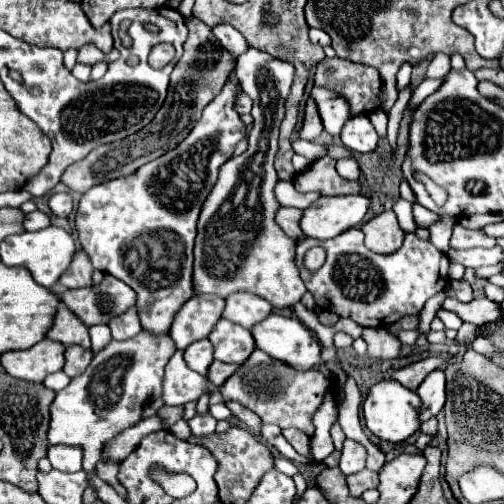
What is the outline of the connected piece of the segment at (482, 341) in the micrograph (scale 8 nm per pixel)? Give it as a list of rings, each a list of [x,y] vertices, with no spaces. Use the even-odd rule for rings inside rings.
[[[478,337],[472,342],[467,343],[466,348],[472,348],[476,352],[484,355],[486,358],[491,358],[496,351],[495,345],[485,337]]]

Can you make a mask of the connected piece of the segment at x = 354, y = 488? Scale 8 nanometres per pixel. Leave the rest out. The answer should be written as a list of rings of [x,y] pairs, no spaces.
[[[364,468],[362,472],[346,476],[346,482],[348,482],[348,488],[350,488],[352,496],[362,496],[362,492],[366,492],[368,488],[378,486],[378,472],[372,472],[372,470]]]

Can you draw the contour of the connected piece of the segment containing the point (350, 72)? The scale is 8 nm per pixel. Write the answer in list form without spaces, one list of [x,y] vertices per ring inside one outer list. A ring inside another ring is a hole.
[[[324,58],[316,64],[314,86],[338,92],[350,106],[350,116],[370,114],[380,108],[382,78],[376,68],[356,64],[344,58]]]

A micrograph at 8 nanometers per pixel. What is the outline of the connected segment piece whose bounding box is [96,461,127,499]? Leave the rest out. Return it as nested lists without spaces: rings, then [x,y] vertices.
[[[99,461],[96,465],[96,471],[97,475],[112,486],[116,492],[118,492],[119,496],[121,496],[123,499],[126,498],[127,492],[117,479],[119,463]]]

